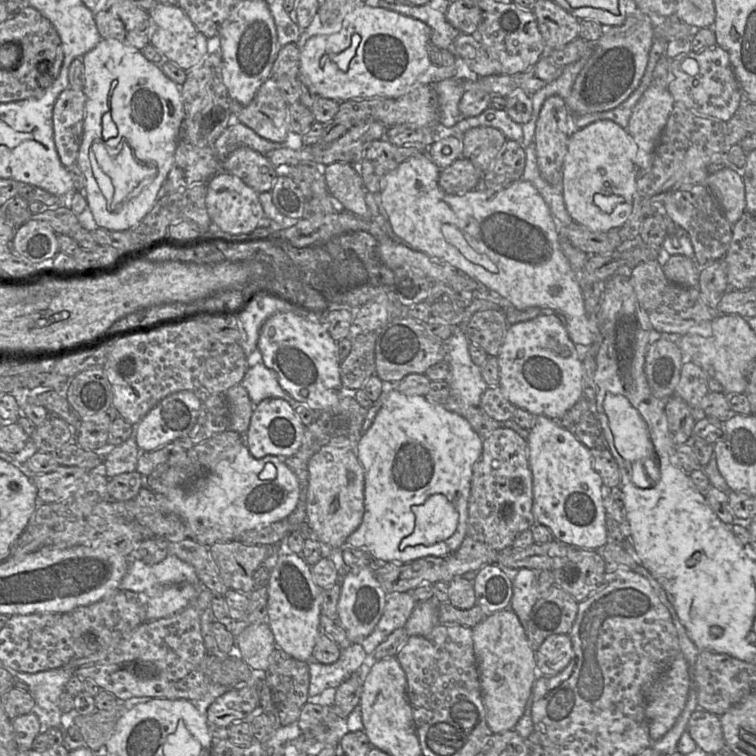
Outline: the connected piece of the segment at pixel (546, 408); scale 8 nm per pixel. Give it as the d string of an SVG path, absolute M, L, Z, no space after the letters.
M556 313L541 314L508 326L497 359L498 386L503 394L517 408L535 416L559 418L583 397L583 362Z

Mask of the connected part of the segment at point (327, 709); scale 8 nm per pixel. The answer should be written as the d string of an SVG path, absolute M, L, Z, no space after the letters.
M308 700L297 721L306 738L314 738L326 746L337 747L340 739L347 733L346 719L334 713L334 706L309 703Z

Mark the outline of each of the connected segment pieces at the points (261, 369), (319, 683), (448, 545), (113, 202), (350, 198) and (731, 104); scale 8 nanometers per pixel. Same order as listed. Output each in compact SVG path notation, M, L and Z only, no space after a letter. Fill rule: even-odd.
M264 363L249 367L241 384L248 392L253 406L267 398L280 398L288 402L288 396L295 403L300 403L282 389L276 372L269 369Z
M352 643L349 647L341 649L338 660L332 664L322 664L310 660L308 662L310 675L309 697L320 695L327 688L337 688L354 673L361 670L366 657L367 654L361 643Z
M394 385L387 387L387 397L370 428L361 435L356 455L364 470L364 512L359 527L347 538L346 545L363 549L373 562L408 563L426 556L445 557L454 553L467 535L468 500L473 468L482 454L483 440L462 416L450 411L445 405L429 403L424 396L407 396Z
M102 38L92 50L83 55L82 60L86 102L83 134L76 164L85 177L84 196L99 228L128 230L136 226L153 208L173 164L184 118L181 87L148 61L140 50L126 46L116 39ZM113 81L117 81L117 86L110 95ZM108 111L118 133L105 143L102 137L102 117ZM111 145L119 146L107 149L107 146Z
M335 162L323 168L331 197L345 211L363 219L372 219L365 201L365 188L354 165Z
M718 45L700 53L690 51L672 59L669 65L668 90L674 102L726 123L735 115L741 106L741 97L744 96L728 53Z

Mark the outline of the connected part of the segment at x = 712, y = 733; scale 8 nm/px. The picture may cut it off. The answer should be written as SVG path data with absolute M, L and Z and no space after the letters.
M697 708L691 715L687 731L705 754L714 755L725 745L720 717L703 709Z

